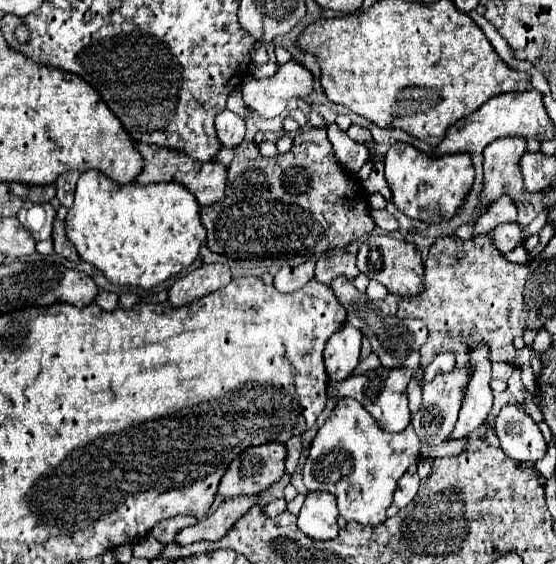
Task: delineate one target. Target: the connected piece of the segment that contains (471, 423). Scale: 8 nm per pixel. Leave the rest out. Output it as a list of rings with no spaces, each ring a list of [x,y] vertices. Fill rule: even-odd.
[[[480,343],[470,354],[473,373],[468,381],[468,387],[464,389],[464,403],[458,415],[458,423],[452,431],[452,439],[472,433],[476,427],[480,427],[486,421],[492,409],[492,401],[494,401],[494,395],[490,389],[492,363],[488,353],[486,343]]]

